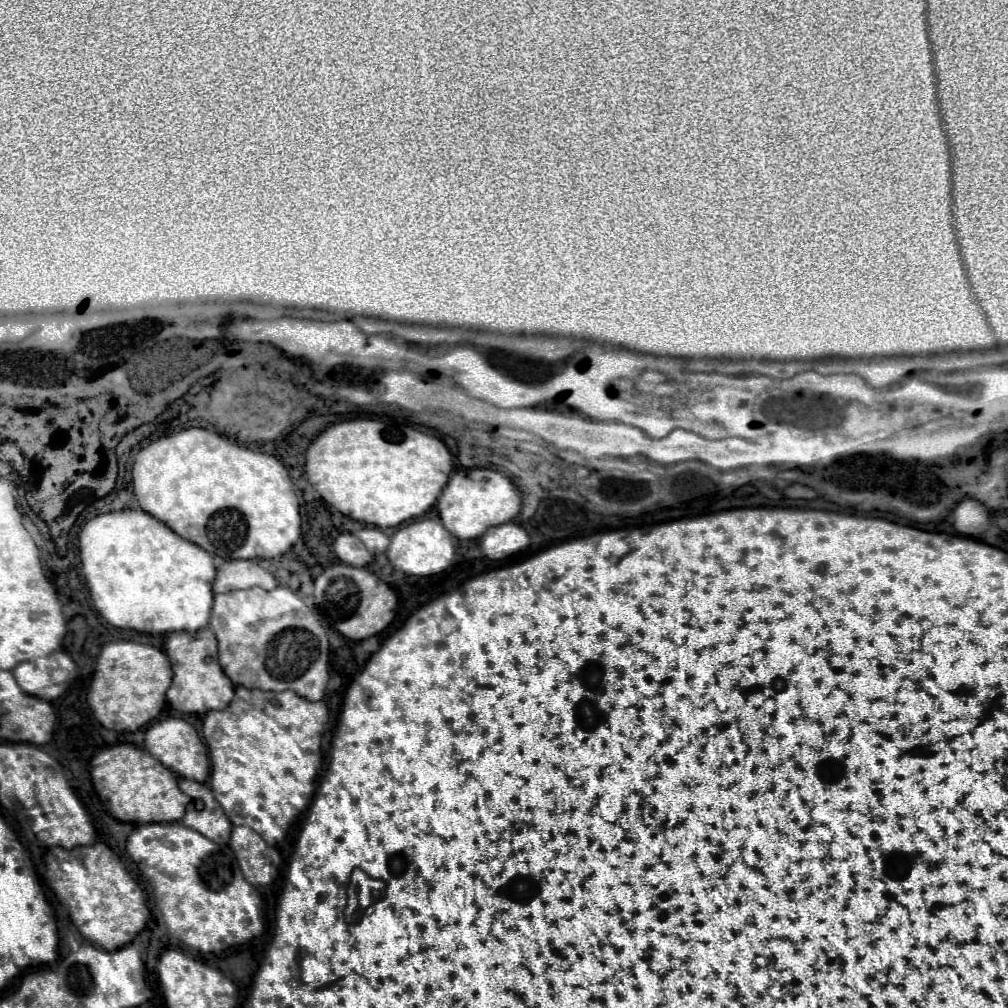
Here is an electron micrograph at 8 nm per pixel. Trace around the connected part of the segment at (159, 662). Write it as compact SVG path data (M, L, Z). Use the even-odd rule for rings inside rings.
M119 640L101 650L87 702L93 716L105 728L115 732L137 732L141 726L159 716L165 706L165 692L169 686L171 664L161 650L139 642Z

